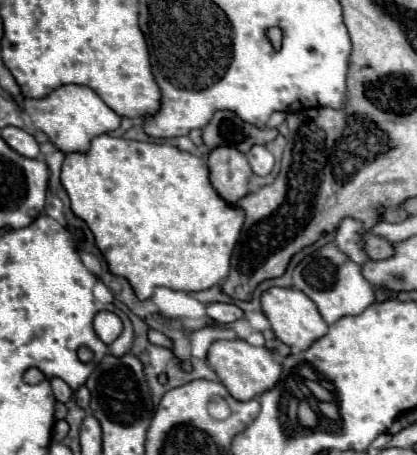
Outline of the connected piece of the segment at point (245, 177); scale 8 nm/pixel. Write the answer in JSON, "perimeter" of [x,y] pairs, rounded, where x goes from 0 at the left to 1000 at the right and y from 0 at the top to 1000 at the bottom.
{"perimeter":[[[559,323],[511,327],[511,336],[496,345],[496,363],[511,415],[544,446],[559,451],[597,424],[592,407],[602,389],[602,363],[578,332]]]}

